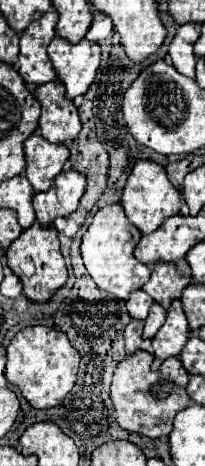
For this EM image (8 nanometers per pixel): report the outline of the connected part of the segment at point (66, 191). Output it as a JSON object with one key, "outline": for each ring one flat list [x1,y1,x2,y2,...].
{"outline":[[61,171,49,191,33,195,33,207,41,225,53,223,55,217,67,217,77,209,85,193,85,177,77,171]]}

